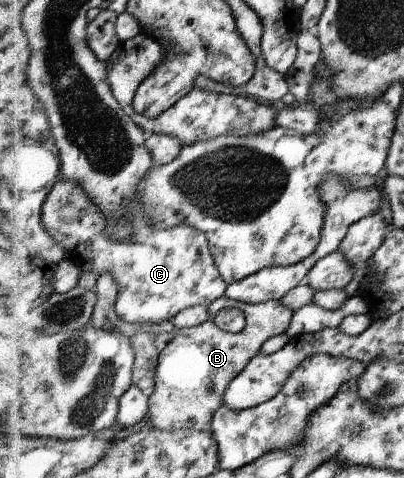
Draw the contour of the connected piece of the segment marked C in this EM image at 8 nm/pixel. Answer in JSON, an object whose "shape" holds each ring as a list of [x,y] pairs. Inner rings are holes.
{"shape":[[[60,179],[46,198],[41,214],[44,227],[54,241],[62,246],[66,260],[77,264],[82,271],[98,273],[99,277],[102,274],[114,276],[119,285],[115,308],[123,320],[131,324],[155,326],[174,319],[186,307],[211,304],[225,295],[229,283],[226,283],[218,269],[210,249],[209,237],[203,231],[186,224],[156,228],[151,216],[145,211],[140,192],[141,187],[135,192],[133,203],[126,209],[127,215],[120,220],[123,226],[131,229],[131,235],[126,240],[116,240],[105,231],[105,218],[94,202],[74,182],[64,182]]]}

